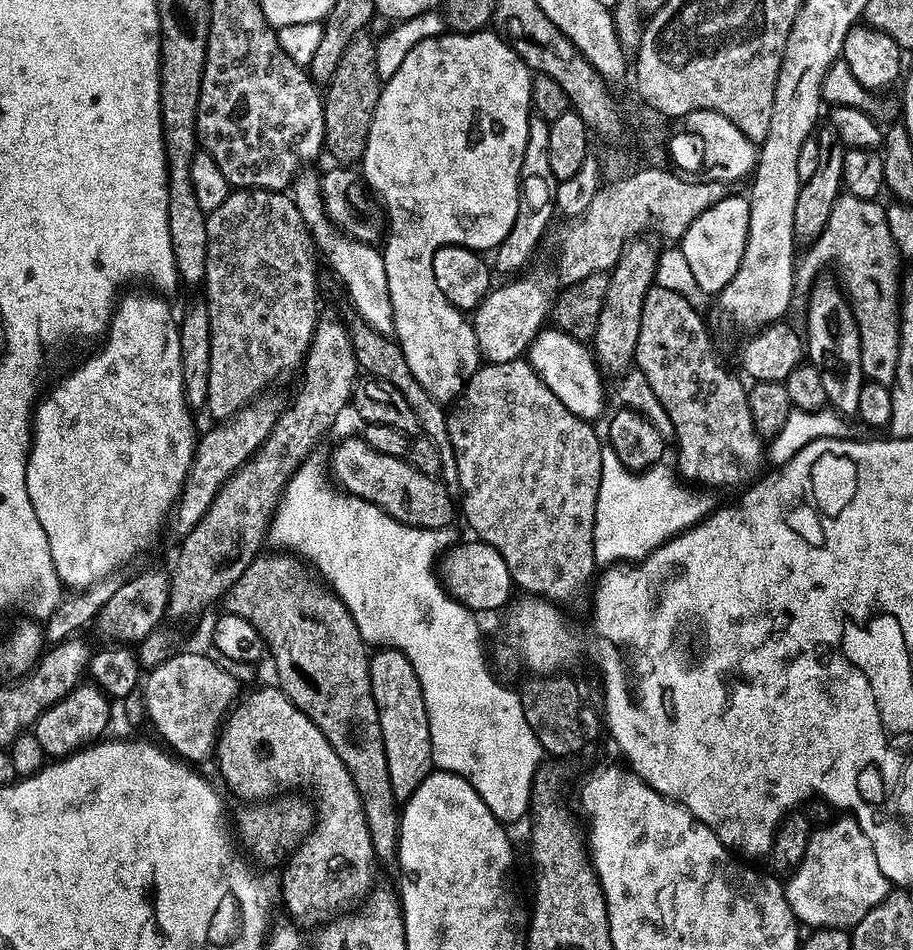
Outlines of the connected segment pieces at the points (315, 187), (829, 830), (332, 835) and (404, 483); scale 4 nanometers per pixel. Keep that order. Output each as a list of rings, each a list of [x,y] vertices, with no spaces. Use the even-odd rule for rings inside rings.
[[[312,170],[301,171],[294,185],[294,199],[304,219],[304,225],[308,227],[319,255],[321,257],[324,255],[328,259],[329,266],[336,271],[337,278],[344,283],[348,296],[352,299],[357,314],[360,315],[359,319],[374,329],[378,335],[391,337],[396,331],[396,318],[394,302],[390,298],[390,278],[386,278],[384,253],[379,247],[353,239],[347,231],[341,230],[333,223],[324,208],[321,177],[308,171]]]
[[[840,818],[825,828],[817,827],[810,838],[810,846],[806,846],[806,854],[795,872],[786,880],[788,901],[794,910],[796,919],[808,930],[821,928],[842,928],[851,930],[881,904],[890,894],[890,885],[886,874],[878,866],[878,856],[874,854],[874,846],[858,826],[858,822],[851,818]]]
[[[279,687],[260,688],[246,696],[228,713],[214,753],[215,759],[220,759],[220,772],[225,782],[232,787],[234,795],[244,799],[241,801],[264,802],[269,799],[264,789],[264,776],[268,776],[269,782],[276,788],[312,792],[311,799],[318,809],[316,827],[291,853],[292,865],[284,876],[284,884],[282,880],[282,900],[288,903],[294,915],[308,915],[312,922],[318,918],[315,912],[326,911],[328,904],[332,908],[344,908],[340,910],[359,905],[373,891],[372,879],[376,876],[378,861],[374,842],[370,838],[370,826],[366,826],[366,810],[362,810],[362,798],[358,794],[358,786],[354,786],[354,778],[350,778],[350,770],[346,770],[342,758],[338,758],[334,746],[330,746],[326,734],[322,734],[322,730],[318,730],[318,726],[314,726],[314,722],[310,722],[310,718],[306,718],[306,714],[302,714],[302,710],[298,710],[298,706],[294,706],[294,702],[290,702]],[[320,880],[328,891],[328,900],[320,896]]]
[[[363,438],[346,441],[333,454],[330,472],[335,483],[347,495],[378,506],[386,515],[409,524],[411,528],[448,530],[453,527],[452,519],[458,516],[457,501],[439,479],[422,474],[407,459],[386,458],[384,454],[378,454],[376,450],[369,448]]]

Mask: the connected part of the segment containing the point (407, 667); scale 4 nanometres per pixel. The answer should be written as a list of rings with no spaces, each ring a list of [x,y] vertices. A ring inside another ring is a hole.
[[[385,648],[372,656],[370,682],[382,722],[386,763],[390,765],[390,786],[394,786],[396,797],[406,802],[418,790],[418,786],[422,786],[422,782],[432,776],[436,768],[422,682],[408,655],[397,648]]]

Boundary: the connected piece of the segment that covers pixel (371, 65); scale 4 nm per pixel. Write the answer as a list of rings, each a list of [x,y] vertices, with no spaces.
[[[363,32],[350,44],[338,64],[334,78],[328,82],[325,93],[326,152],[344,166],[363,161],[366,142],[370,138],[374,111],[381,101],[384,81],[378,74],[377,41]]]

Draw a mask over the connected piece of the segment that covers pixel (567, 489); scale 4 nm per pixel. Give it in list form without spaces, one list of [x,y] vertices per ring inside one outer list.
[[[524,358],[505,364],[485,363],[476,371],[474,378],[469,380],[463,394],[460,395],[460,399],[455,401],[448,418],[450,442],[454,446],[454,454],[458,462],[458,474],[460,475],[462,516],[468,519],[468,524],[472,527],[473,534],[476,535],[473,537],[479,543],[488,544],[494,550],[498,550],[498,554],[502,554],[502,559],[506,562],[512,575],[512,583],[519,591],[521,588],[521,593],[535,596],[557,606],[576,604],[587,592],[589,595],[598,576],[594,526],[598,514],[598,494],[602,490],[602,454],[606,448],[602,443],[601,433],[599,436],[592,428],[595,427],[589,421],[570,414],[570,410],[566,410],[566,406],[562,406],[562,402],[556,397],[554,390],[550,390],[550,386],[546,386],[546,382],[542,382],[540,375]]]

